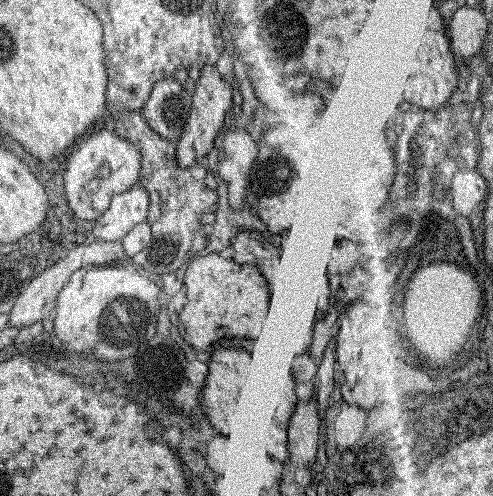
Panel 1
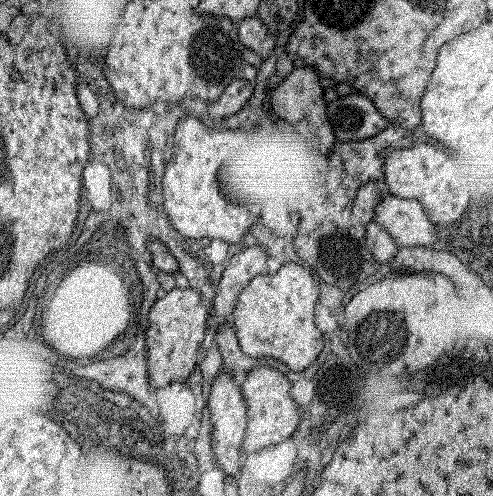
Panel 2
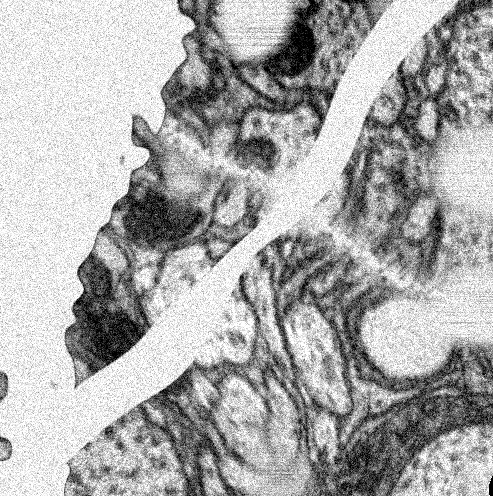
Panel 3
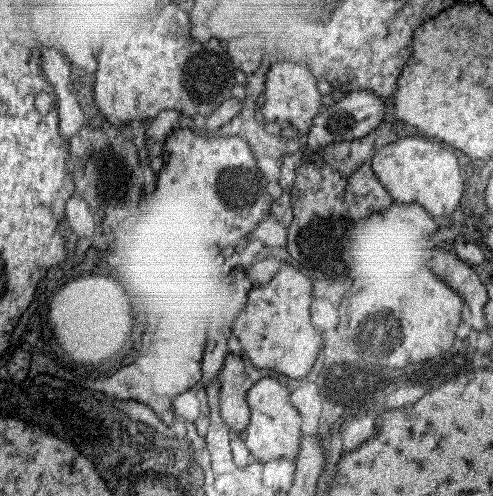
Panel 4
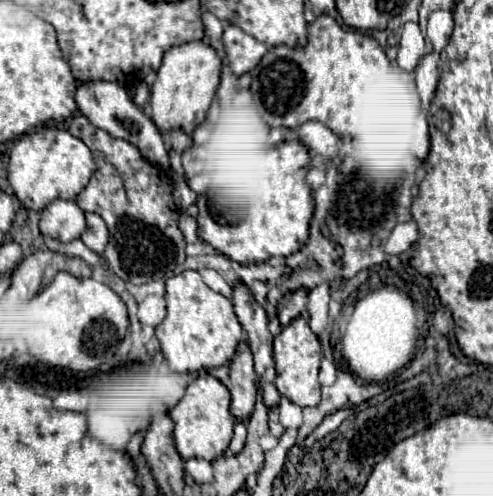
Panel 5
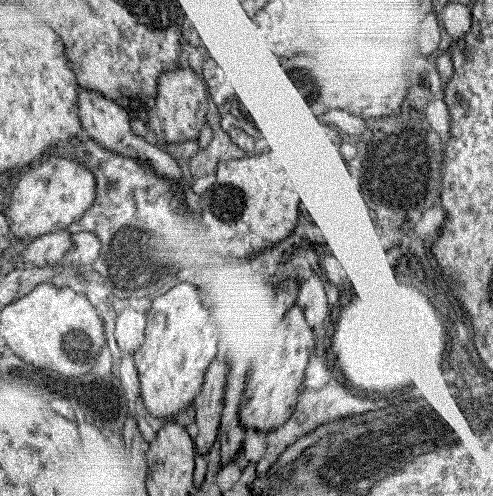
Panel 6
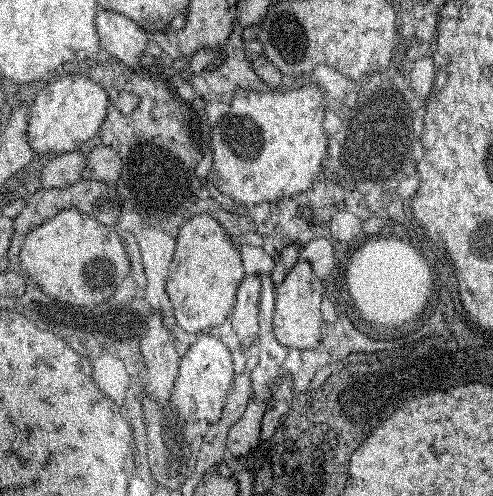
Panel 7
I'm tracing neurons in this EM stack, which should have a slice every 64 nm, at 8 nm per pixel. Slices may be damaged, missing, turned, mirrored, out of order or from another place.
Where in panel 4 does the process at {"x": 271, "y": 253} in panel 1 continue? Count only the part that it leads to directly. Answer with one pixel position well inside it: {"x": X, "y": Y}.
{"x": 231, "y": 297}

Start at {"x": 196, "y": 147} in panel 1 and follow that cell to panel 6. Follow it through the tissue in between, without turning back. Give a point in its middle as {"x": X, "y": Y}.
{"x": 181, "y": 109}

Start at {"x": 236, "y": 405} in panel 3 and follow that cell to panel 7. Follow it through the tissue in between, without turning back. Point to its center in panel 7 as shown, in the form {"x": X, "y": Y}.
{"x": 206, "y": 373}

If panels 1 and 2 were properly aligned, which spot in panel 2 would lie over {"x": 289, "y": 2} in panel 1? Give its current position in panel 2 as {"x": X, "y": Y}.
{"x": 207, "y": 21}

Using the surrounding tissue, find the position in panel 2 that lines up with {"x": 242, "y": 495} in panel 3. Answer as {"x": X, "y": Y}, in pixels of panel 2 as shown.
{"x": 266, "y": 485}

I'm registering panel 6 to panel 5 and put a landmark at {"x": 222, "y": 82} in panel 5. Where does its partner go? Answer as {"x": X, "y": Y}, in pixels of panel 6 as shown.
{"x": 208, "y": 109}

